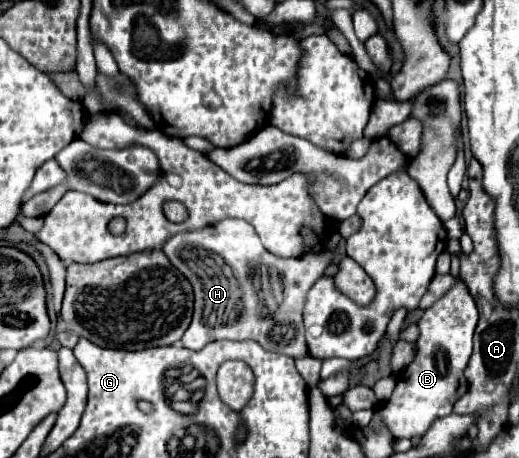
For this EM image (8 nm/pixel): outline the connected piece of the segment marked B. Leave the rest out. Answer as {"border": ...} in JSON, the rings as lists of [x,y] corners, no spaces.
{"border":[[[462,283],[454,285],[440,301],[428,307],[418,321],[420,337],[416,341],[416,357],[400,375],[392,397],[386,401],[382,417],[394,437],[420,439],[430,425],[444,415],[450,415],[454,403],[466,393],[464,369],[472,355],[472,335],[478,323],[474,299]]]}

